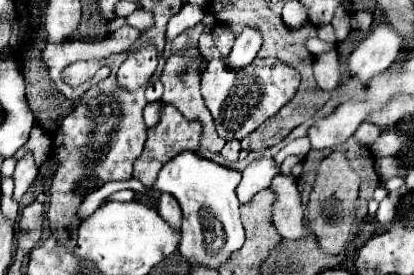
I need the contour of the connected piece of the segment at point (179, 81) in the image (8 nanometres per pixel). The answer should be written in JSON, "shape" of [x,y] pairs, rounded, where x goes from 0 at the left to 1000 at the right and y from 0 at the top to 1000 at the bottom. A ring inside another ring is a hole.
{"shape":[[[459,156],[459,164],[444,171],[440,185],[415,193],[415,200],[401,215],[396,258],[391,258],[391,273],[386,273],[386,295],[391,295],[391,309],[396,309],[391,367],[396,367],[401,382],[420,382],[435,411],[449,418],[449,433],[478,433],[478,440],[488,440],[488,535],[527,556],[527,549],[536,549],[536,535],[541,535],[546,513],[527,498],[522,462],[517,462],[517,433],[512,433],[507,404],[498,396],[493,360],[488,360],[488,345],[483,345],[483,251],[488,251],[488,185],[483,185],[483,164],[478,164],[478,156]]]}

